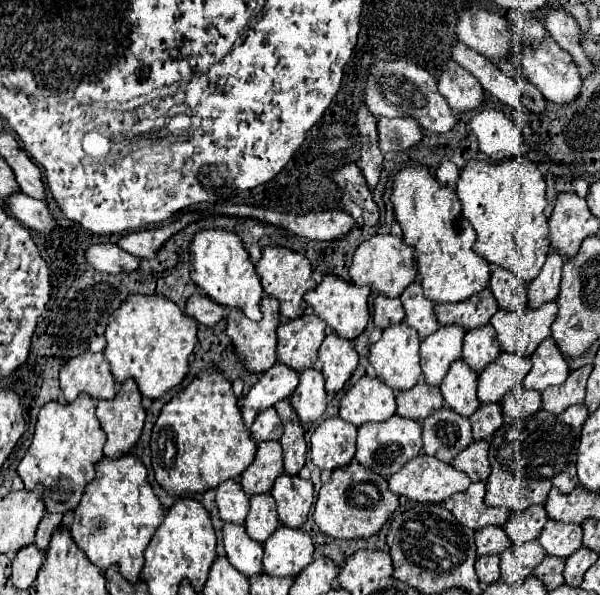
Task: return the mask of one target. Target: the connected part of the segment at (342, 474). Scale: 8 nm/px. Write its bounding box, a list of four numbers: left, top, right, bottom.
[312,461,398,539]

